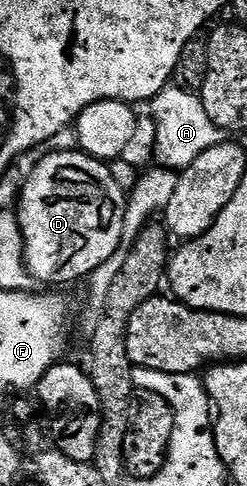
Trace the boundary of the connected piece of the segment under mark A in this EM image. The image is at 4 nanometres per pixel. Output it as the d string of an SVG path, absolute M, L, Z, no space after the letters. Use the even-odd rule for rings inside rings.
M168 86L156 94L150 101L151 116L155 119L155 160L160 168L182 170L188 168L205 150L224 143L225 134L205 114L202 99L186 88Z

